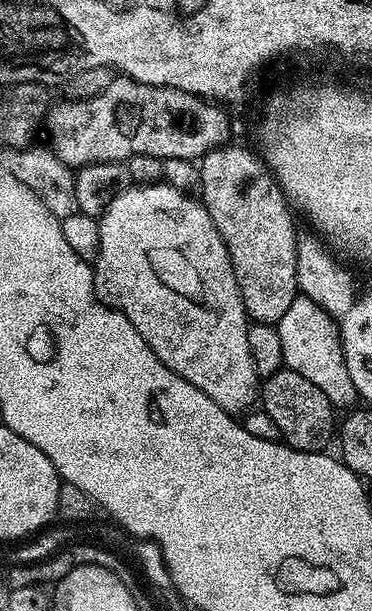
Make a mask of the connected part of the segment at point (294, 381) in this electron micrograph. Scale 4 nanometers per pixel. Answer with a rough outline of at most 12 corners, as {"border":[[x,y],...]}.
{"border":[[306,377],[262,380],[261,405],[278,438],[323,451],[336,408]]}

